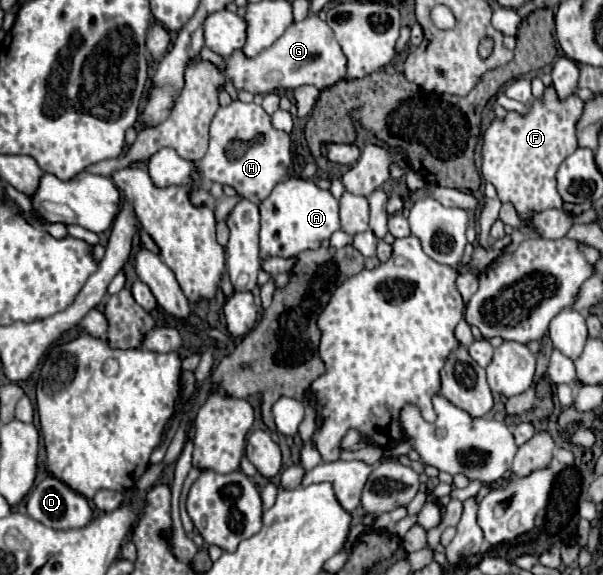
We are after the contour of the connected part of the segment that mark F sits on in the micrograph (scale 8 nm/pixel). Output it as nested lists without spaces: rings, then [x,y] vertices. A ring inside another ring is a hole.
[[[550,85],[544,89],[542,99],[532,99],[528,113],[508,111],[504,119],[494,121],[482,135],[482,177],[496,187],[502,203],[512,203],[520,217],[532,211],[544,211],[550,207],[562,209],[562,197],[556,189],[556,171],[560,163],[576,151],[576,123],[582,117],[584,101],[572,93],[566,99],[556,95]]]

